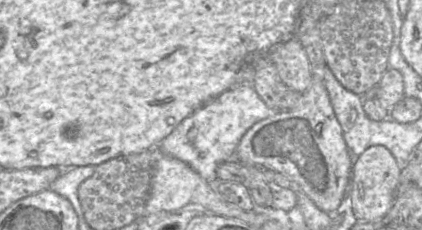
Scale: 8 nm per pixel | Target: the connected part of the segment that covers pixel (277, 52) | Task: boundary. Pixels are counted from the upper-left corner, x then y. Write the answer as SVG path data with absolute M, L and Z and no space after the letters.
M298 38L279 44L267 56L275 64L281 80L292 90L303 93L311 85L313 73Z

